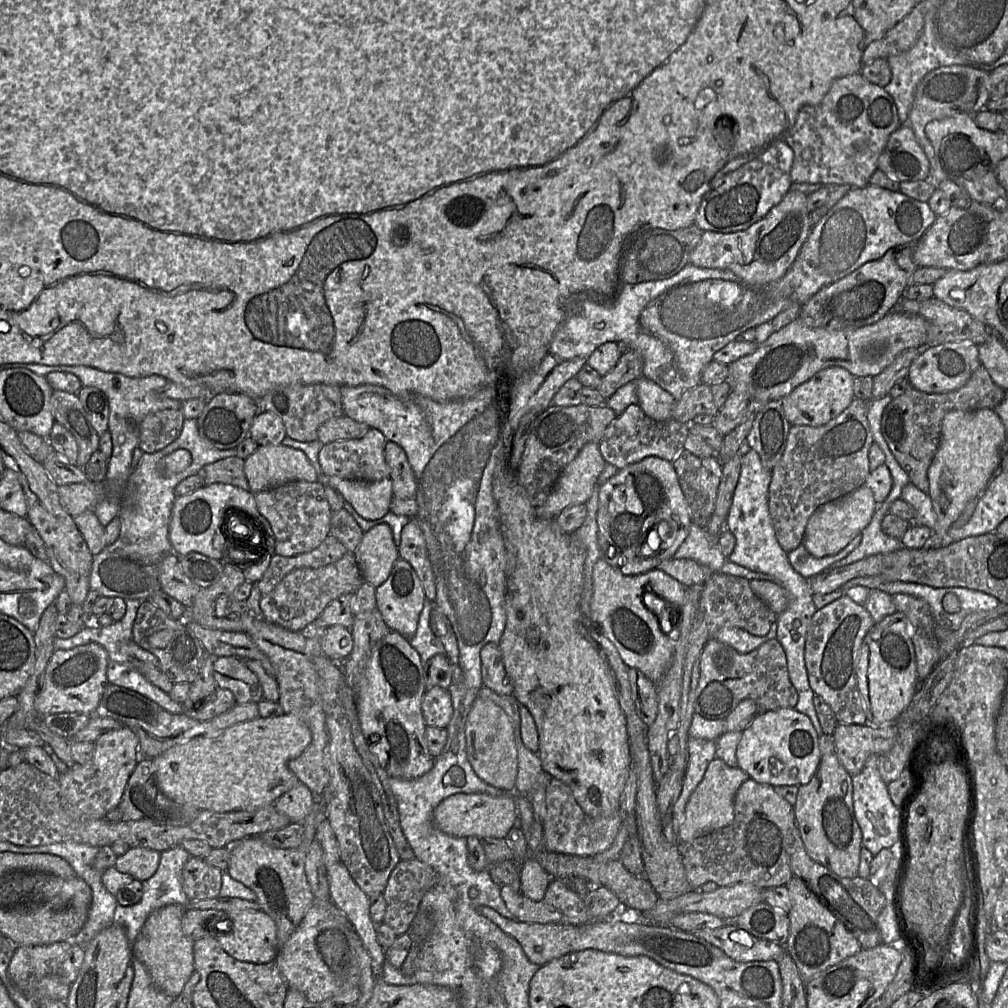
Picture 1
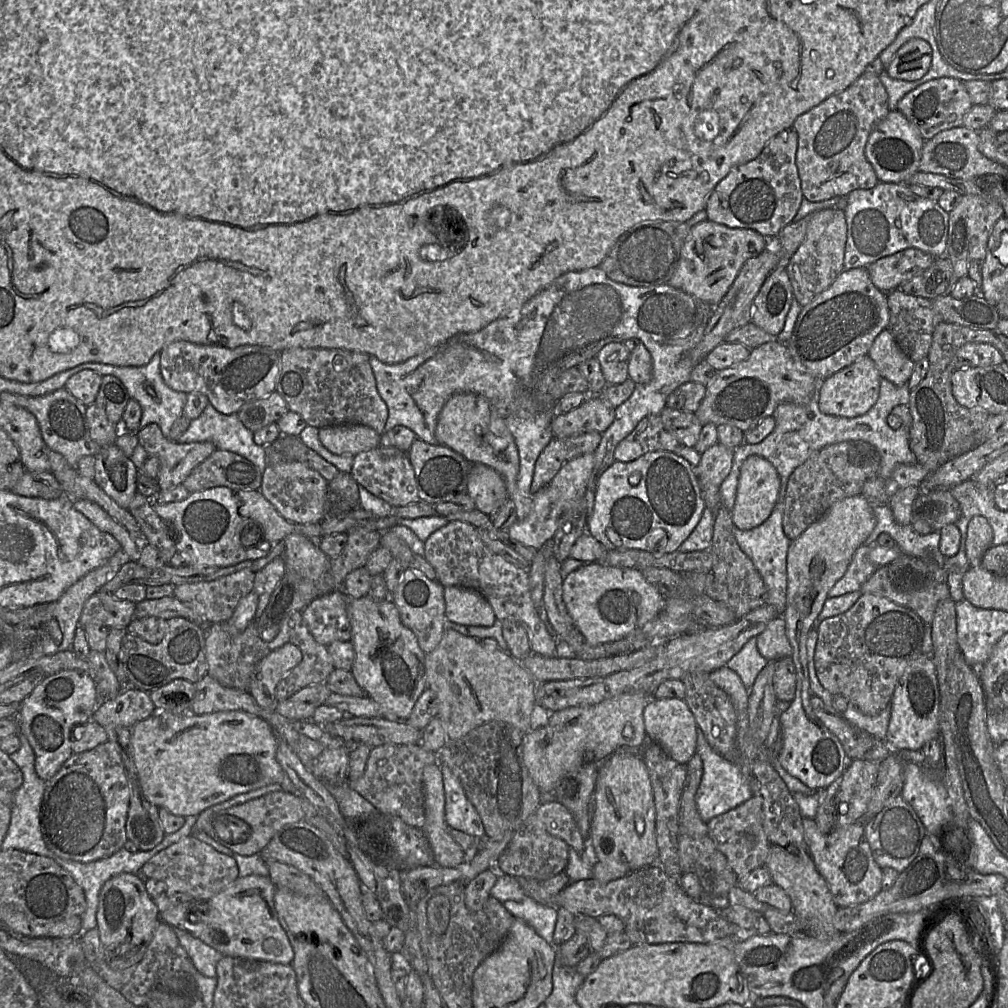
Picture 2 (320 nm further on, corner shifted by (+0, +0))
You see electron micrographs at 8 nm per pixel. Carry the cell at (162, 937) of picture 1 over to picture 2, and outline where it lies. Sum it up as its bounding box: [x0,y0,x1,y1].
[173,928,223,978]

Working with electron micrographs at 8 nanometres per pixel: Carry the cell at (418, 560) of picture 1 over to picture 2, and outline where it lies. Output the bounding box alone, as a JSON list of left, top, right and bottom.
[424,521,558,657]

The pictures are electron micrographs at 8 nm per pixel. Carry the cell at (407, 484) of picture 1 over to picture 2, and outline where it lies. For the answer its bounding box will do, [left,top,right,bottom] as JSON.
[407,439,472,505]

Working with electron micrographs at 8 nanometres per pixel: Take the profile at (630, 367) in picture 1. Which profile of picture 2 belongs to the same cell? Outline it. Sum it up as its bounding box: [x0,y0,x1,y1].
[551,395,615,438]

